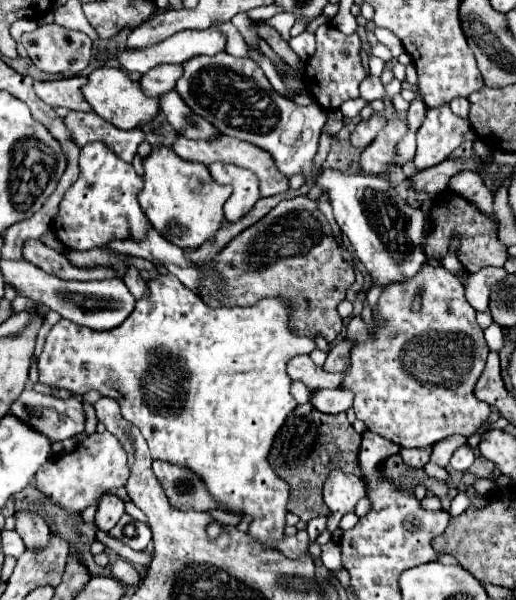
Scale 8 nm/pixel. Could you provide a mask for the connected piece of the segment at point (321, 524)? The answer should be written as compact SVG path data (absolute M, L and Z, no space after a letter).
M317 517L317 519L309 521L309 525L307 525L309 539L311 539L311 541L315 541L315 539L319 537L319 533L321 533L321 531L325 531L325 529L327 529L327 517Z

